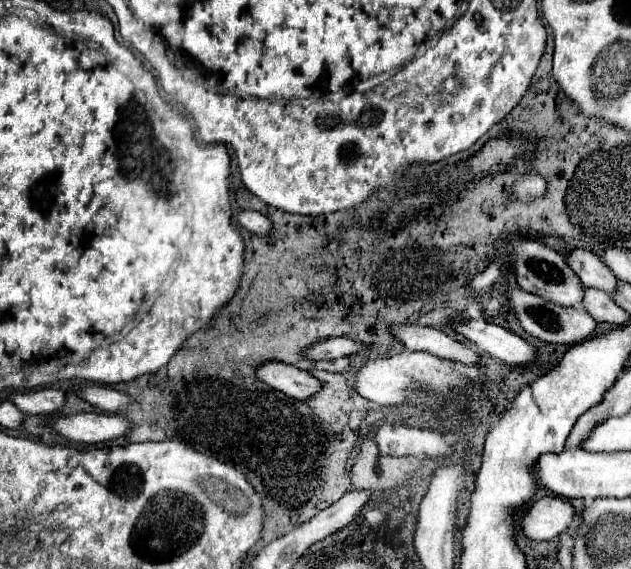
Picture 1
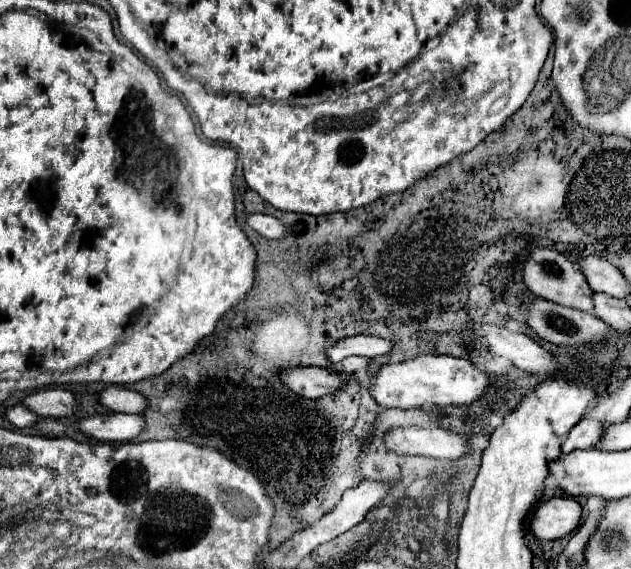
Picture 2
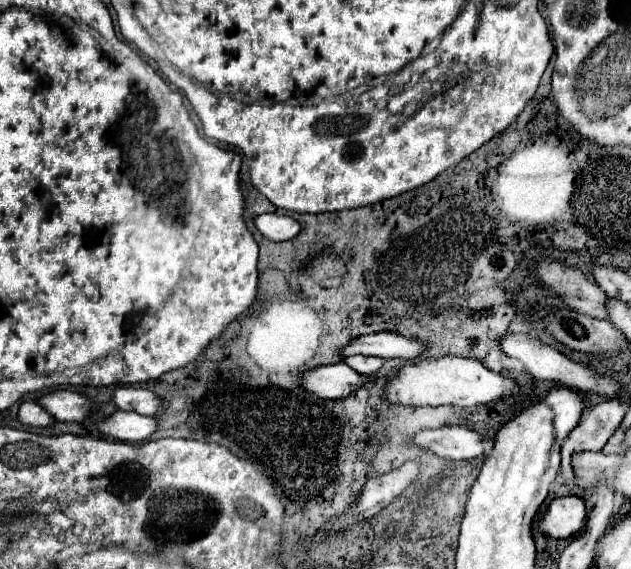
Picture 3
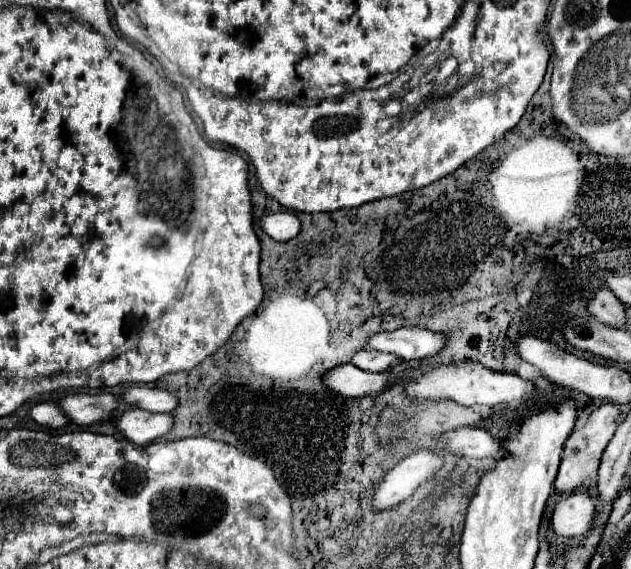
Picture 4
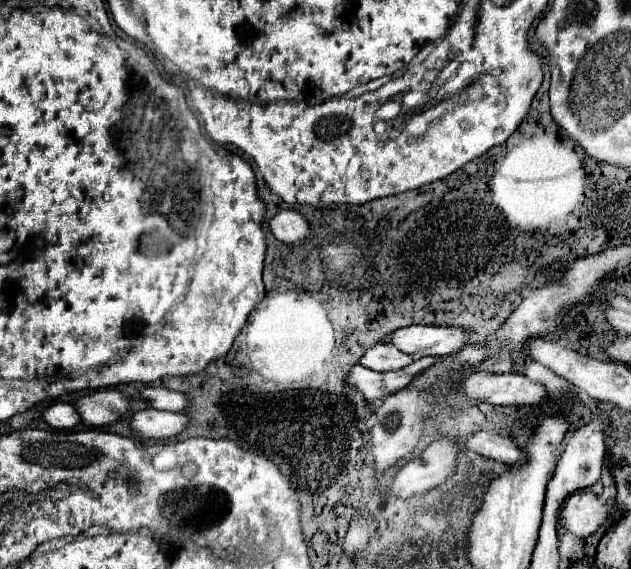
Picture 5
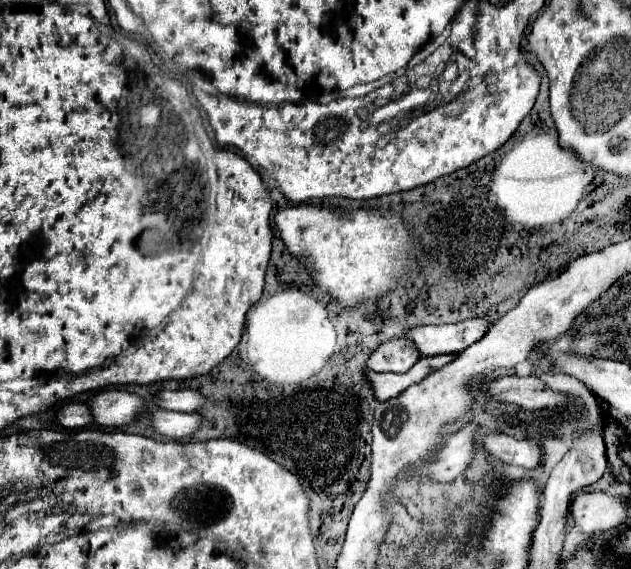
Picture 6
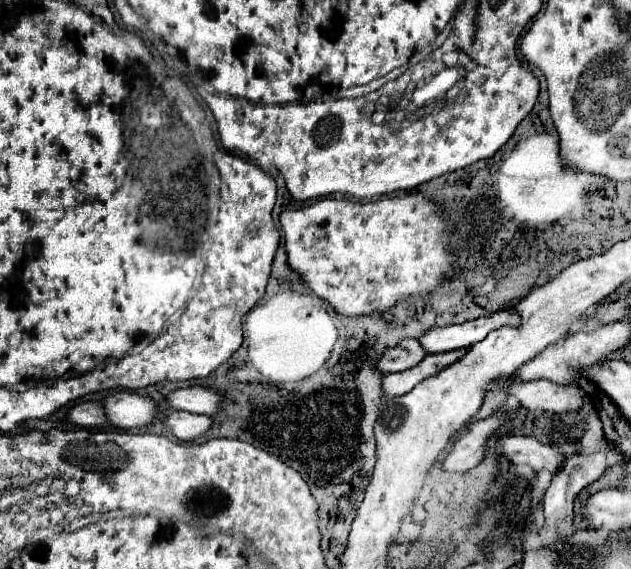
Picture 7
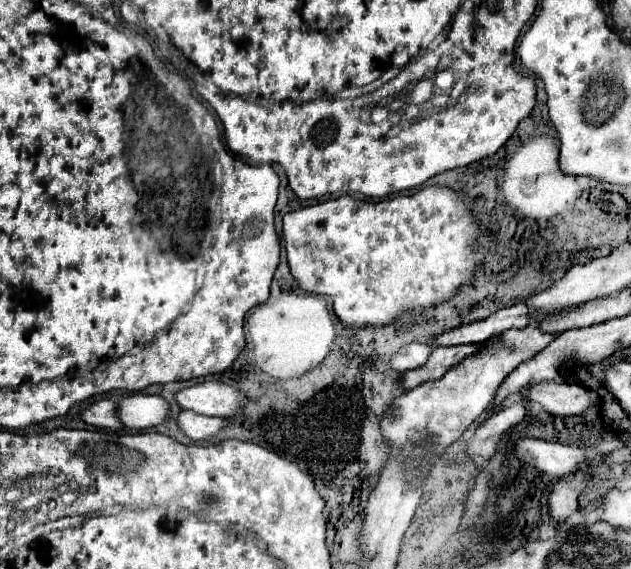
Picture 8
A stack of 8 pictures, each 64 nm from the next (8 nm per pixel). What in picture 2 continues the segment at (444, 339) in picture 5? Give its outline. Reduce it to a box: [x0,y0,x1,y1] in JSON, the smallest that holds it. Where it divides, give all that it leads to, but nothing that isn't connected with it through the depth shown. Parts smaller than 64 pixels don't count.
[324,336,392,364]

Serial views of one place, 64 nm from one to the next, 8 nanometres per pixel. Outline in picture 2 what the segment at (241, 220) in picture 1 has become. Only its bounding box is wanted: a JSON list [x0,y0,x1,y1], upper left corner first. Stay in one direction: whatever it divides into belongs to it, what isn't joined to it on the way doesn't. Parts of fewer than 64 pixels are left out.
[246,214,286,238]

